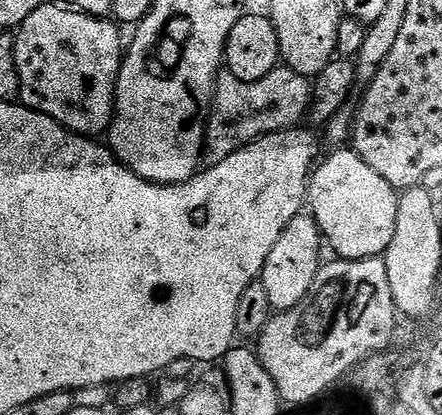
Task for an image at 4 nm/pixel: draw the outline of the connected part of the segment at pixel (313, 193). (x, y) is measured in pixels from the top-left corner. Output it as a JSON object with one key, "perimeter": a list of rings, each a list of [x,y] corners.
{"perimeter":[[[342,147],[334,150],[332,155],[325,157],[317,164],[317,167],[314,169],[311,174],[310,182],[307,186],[307,198],[308,198],[308,207],[311,215],[314,217],[314,220],[317,221],[319,229],[323,236],[323,240],[327,243],[328,247],[332,247],[334,255],[337,258],[344,260],[364,260],[364,259],[373,259],[379,258],[385,254],[385,251],[388,249],[392,243],[393,234],[396,233],[396,209],[398,208],[398,196],[399,192],[395,190],[384,177],[381,177],[368,165],[364,162],[359,154],[354,150],[348,147]]]}

